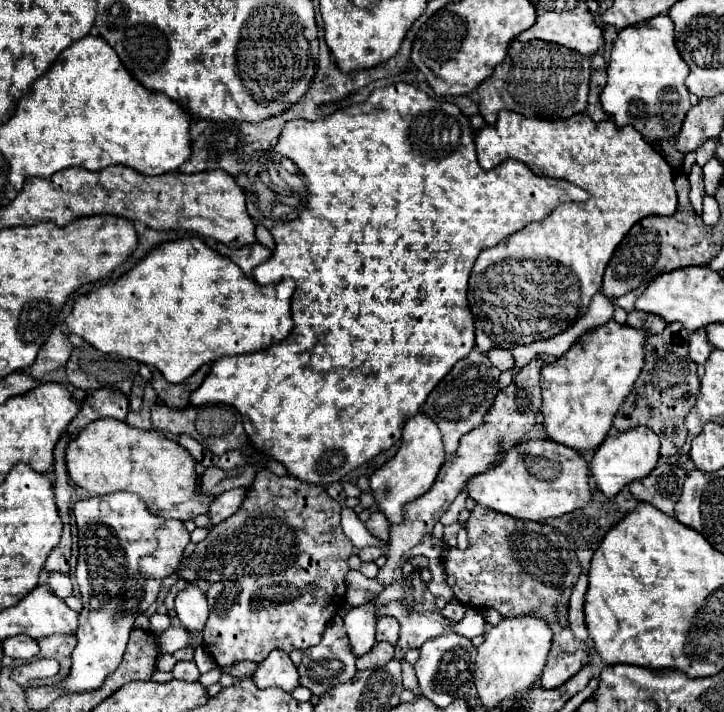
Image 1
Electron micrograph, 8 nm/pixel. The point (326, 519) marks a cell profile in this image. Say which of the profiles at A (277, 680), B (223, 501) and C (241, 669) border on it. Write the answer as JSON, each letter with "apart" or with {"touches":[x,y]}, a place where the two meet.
{"A":{"touches":[271,651]},"B":{"touches":[233,513]},"C":{"touches":[238,662]}}

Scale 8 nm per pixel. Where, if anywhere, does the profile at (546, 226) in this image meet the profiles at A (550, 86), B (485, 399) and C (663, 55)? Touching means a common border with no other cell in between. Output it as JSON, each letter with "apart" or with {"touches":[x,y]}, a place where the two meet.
{"A":{"touches":[532,117]},"B":{"touches":[480,350]},"C":{"touches":[633,128]}}

